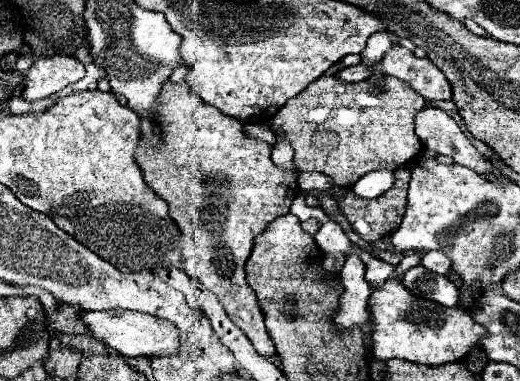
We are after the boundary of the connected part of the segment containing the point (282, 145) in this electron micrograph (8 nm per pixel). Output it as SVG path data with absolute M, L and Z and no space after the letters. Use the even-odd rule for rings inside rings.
M284 136L284 138L278 138L276 144L274 144L274 150L272 150L272 160L274 160L278 166L282 166L282 168L296 170L296 168L294 168L294 162L292 162L292 154L294 154L294 150L292 150L290 142L286 140L286 136Z

